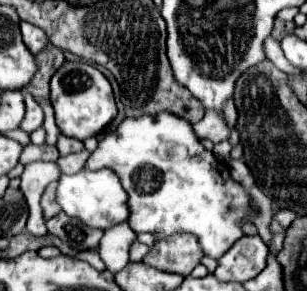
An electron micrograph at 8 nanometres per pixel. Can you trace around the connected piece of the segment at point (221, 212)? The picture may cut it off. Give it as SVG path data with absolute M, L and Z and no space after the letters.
M157 113L157 115L145 115L137 119L123 119L115 131L109 131L101 141L99 147L91 153L91 157L85 163L85 169L111 169L121 179L123 189L129 195L129 227L135 233L155 233L157 239L165 239L167 235L179 233L179 231L191 231L197 235L205 255L219 259L237 239L243 237L243 223L255 219L257 207L251 203L253 199L249 193L239 185L231 173L227 163L221 163L211 151L207 151L201 141L195 137L193 127L183 117L177 117L175 113Z

